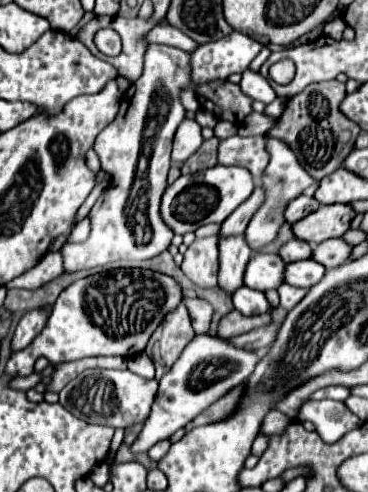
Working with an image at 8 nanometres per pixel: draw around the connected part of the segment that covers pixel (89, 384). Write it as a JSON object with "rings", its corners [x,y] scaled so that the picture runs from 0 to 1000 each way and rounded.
{"rings":[[[234,750],[201,774],[163,795],[163,819],[212,852],[261,864],[293,864],[310,872],[353,872],[370,860],[391,860],[408,843],[429,795],[429,774],[386,770],[353,754],[315,750]]]}

